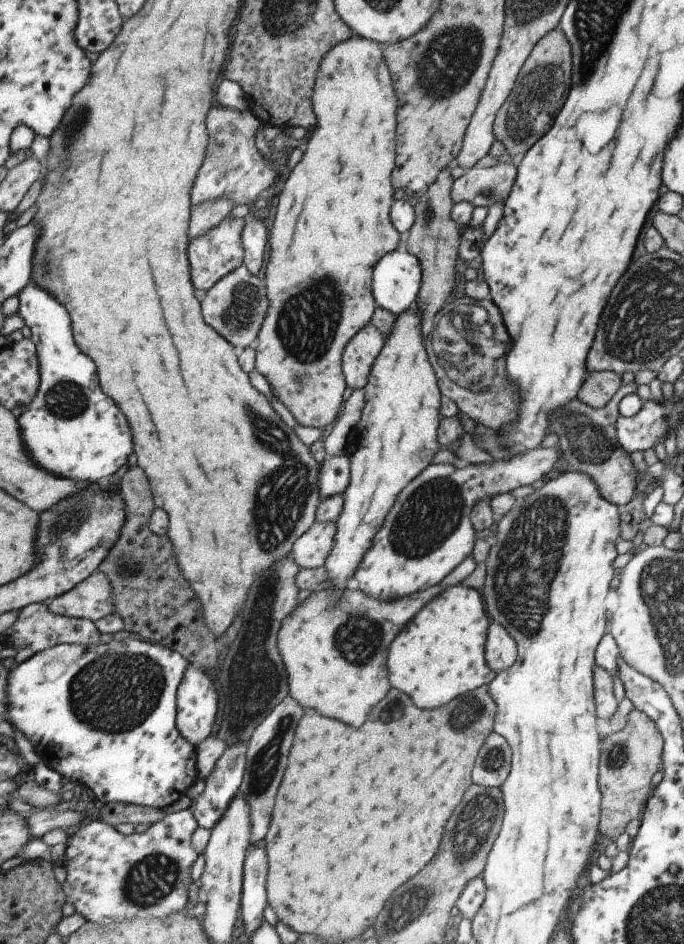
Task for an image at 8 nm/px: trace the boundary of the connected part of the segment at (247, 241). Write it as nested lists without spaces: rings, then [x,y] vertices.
[[[249,215],[242,237],[246,250],[246,262],[244,265],[255,275],[259,274],[259,270],[263,266],[265,246],[267,246],[267,230],[265,230],[263,222]]]

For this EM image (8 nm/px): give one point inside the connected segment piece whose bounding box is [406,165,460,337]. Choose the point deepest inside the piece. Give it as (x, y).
(433, 239)

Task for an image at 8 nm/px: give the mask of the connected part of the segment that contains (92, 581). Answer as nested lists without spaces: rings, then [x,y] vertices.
[[[97,570],[69,592],[47,602],[56,615],[97,622],[116,610],[114,588],[106,572]]]

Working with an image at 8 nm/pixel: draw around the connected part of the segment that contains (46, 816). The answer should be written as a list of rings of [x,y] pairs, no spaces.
[[[49,807],[34,810],[27,814],[26,821],[34,838],[41,838],[44,834],[55,829],[66,829],[74,832],[83,824],[85,814],[74,810],[59,810]]]

